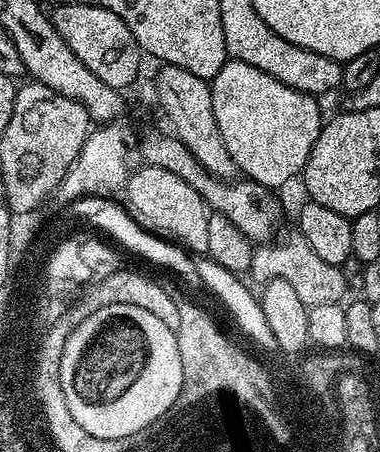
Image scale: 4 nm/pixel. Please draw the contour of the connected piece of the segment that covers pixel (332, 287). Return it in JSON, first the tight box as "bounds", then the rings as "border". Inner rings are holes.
{"bounds":[250,233,349,309],"border":[[[292,233],[284,237],[280,243],[268,241],[255,247],[253,253],[253,265],[251,266],[250,278],[255,278],[259,285],[267,283],[270,279],[280,279],[289,281],[293,289],[297,292],[297,297],[309,309],[317,305],[333,305],[343,303],[343,294],[349,289],[349,282],[345,279],[341,267],[329,265],[329,261],[324,261],[309,249],[305,237],[298,233]]]}

